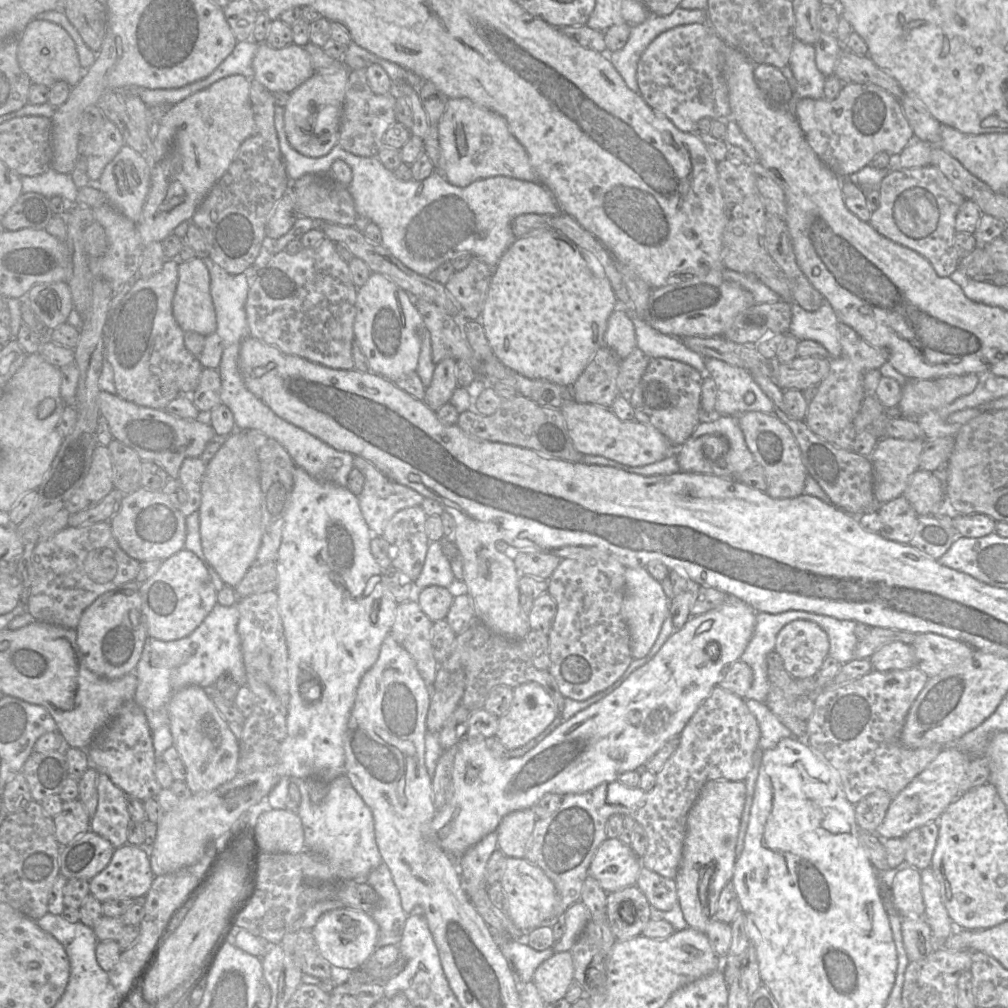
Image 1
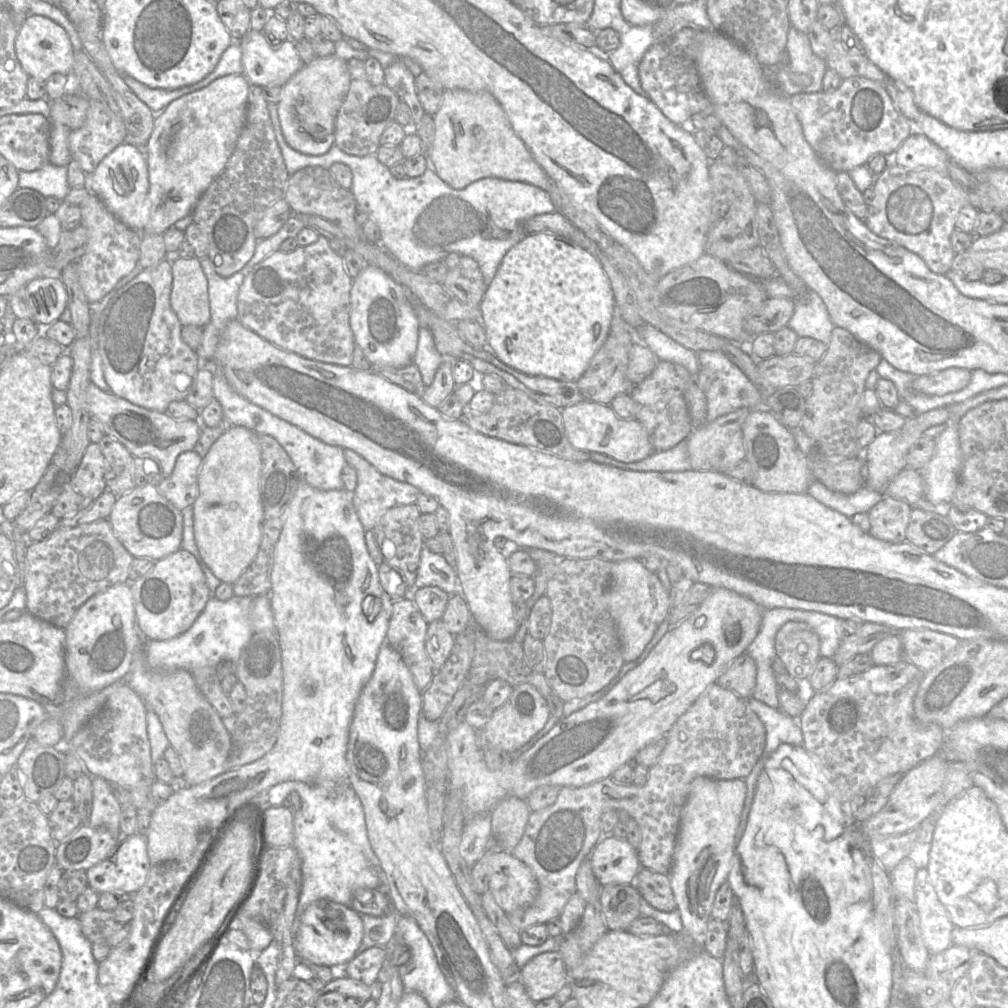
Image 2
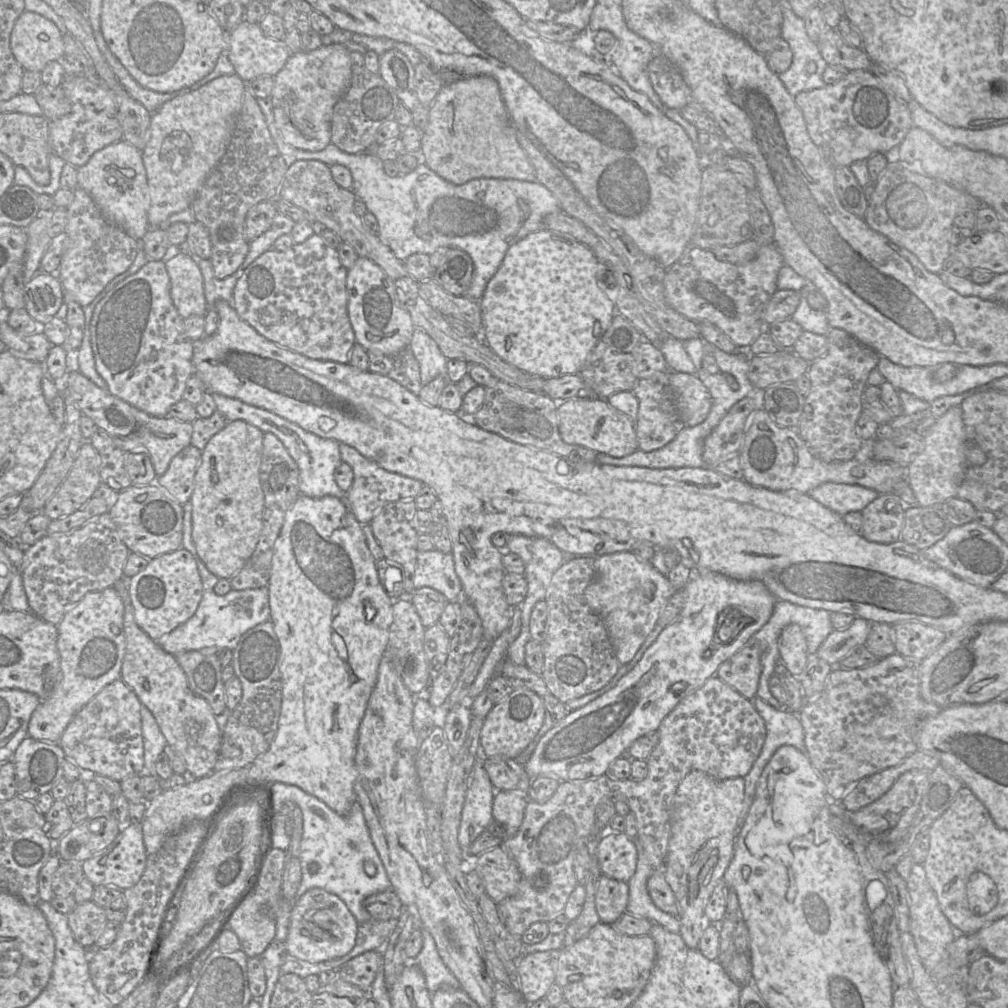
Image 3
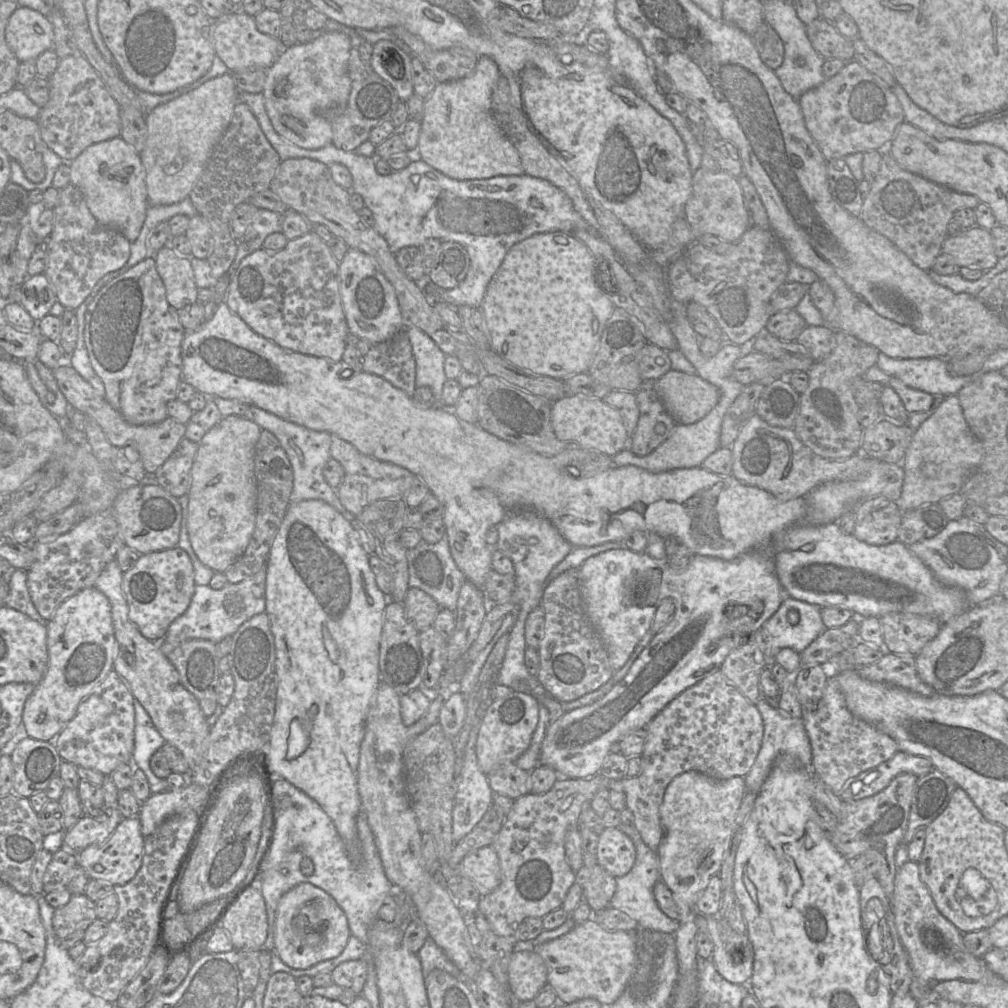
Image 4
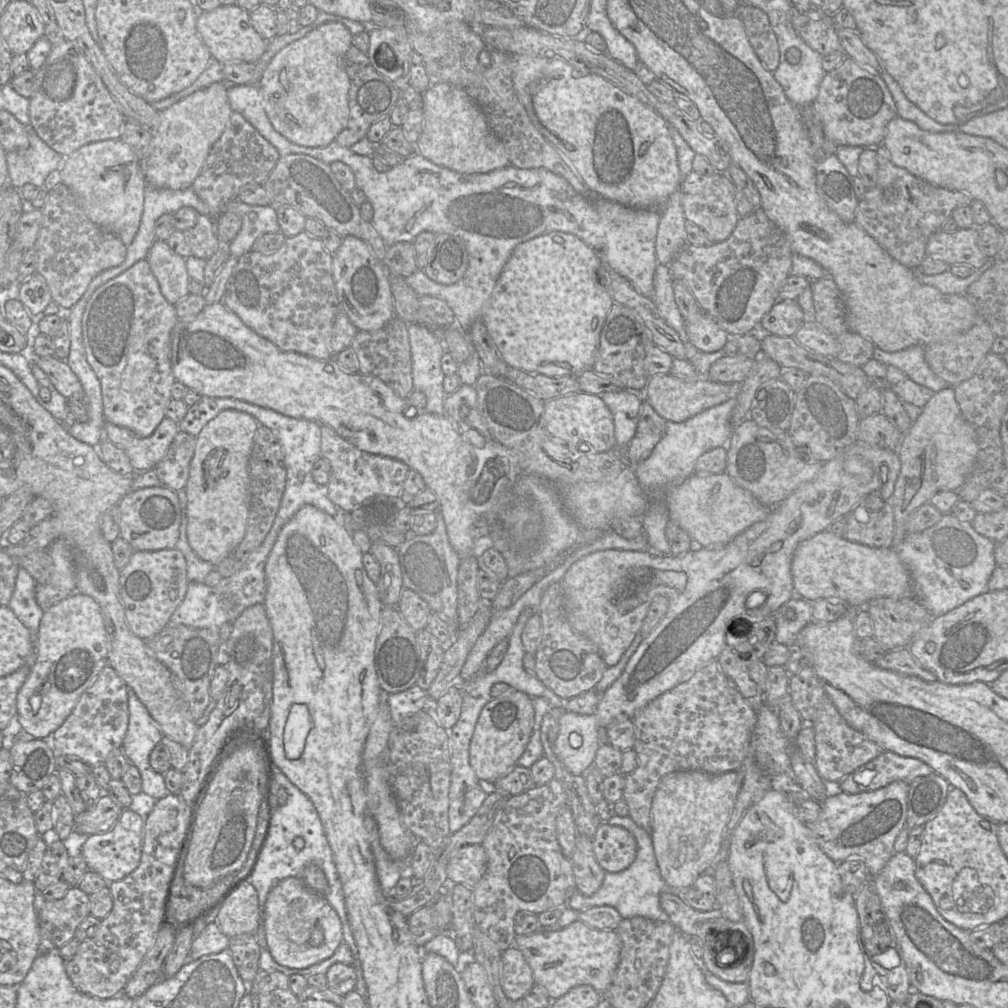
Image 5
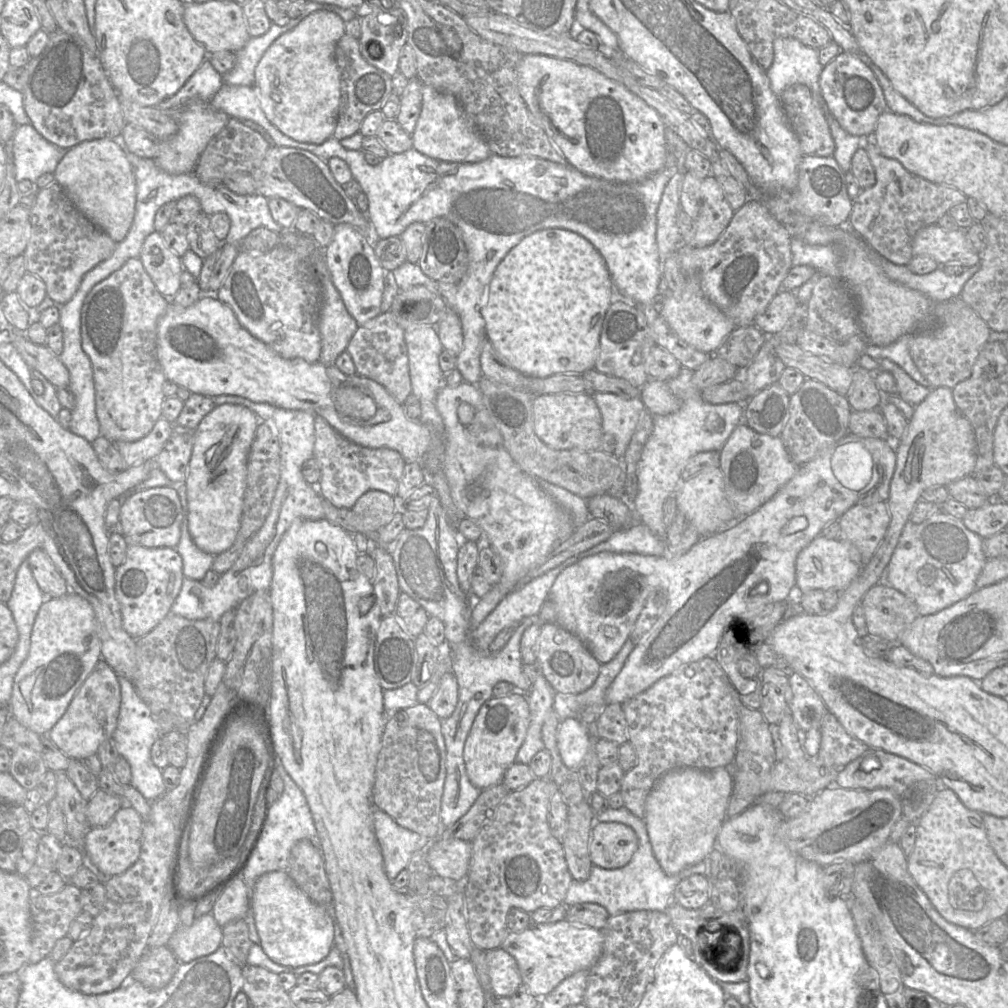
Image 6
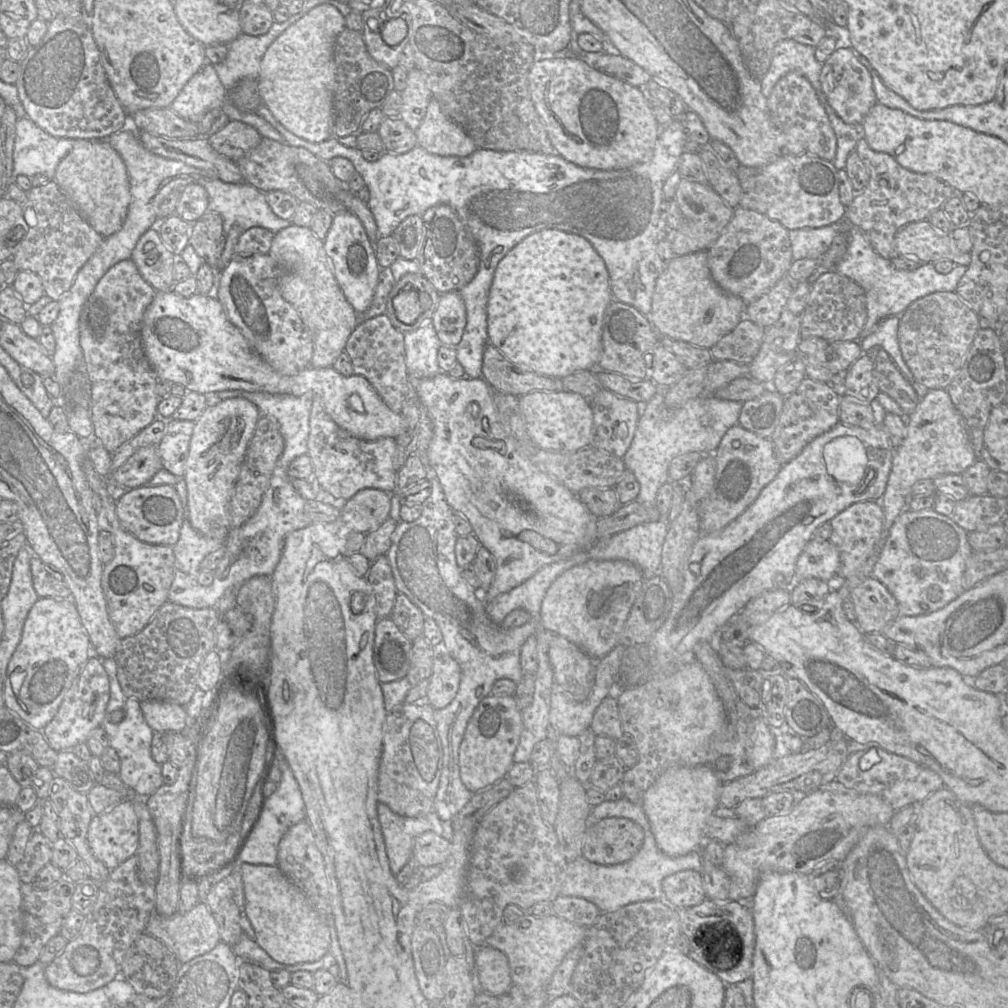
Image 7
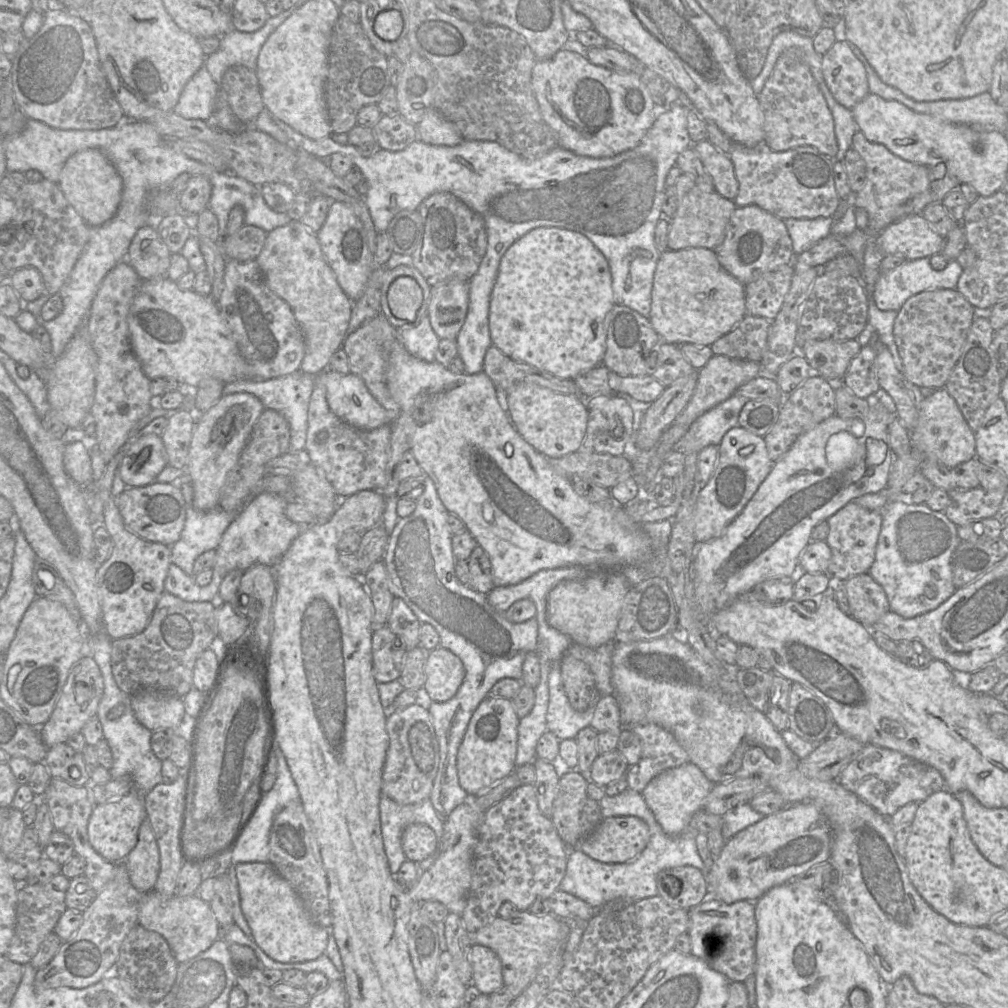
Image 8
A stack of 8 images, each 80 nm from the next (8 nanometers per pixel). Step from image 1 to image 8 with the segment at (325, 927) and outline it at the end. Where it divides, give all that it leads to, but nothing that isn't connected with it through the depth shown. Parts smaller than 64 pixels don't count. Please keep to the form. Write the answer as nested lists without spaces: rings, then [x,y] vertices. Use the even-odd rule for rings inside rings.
[[[245,862],[236,866],[242,914],[256,945],[272,960],[300,963],[315,960],[327,947],[328,929],[317,924],[291,885],[268,863]]]

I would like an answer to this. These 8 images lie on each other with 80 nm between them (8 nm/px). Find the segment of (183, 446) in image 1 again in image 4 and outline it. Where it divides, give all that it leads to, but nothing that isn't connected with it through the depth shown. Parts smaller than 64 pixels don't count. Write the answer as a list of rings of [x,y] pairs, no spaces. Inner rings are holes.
[[[58,366],[52,370],[59,389],[71,407],[92,417],[101,427],[108,441],[115,447],[133,447],[139,453],[147,475],[155,475],[179,442],[185,437],[186,424],[166,417],[163,421],[151,425],[133,425],[115,410],[72,366]]]

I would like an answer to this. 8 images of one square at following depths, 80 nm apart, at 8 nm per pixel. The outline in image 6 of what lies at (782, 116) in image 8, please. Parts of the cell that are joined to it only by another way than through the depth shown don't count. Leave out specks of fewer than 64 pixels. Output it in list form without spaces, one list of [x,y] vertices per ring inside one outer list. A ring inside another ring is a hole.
[[[793,84],[779,99],[803,156],[833,156],[835,142],[829,124],[810,89],[803,84]]]

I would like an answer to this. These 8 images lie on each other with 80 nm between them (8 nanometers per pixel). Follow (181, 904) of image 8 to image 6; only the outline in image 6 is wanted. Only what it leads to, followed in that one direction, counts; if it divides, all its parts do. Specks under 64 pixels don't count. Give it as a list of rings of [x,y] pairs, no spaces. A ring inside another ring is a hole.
[[[204,914],[194,919],[192,925],[180,926],[166,946],[179,963],[188,963],[222,946],[222,929],[212,914]]]

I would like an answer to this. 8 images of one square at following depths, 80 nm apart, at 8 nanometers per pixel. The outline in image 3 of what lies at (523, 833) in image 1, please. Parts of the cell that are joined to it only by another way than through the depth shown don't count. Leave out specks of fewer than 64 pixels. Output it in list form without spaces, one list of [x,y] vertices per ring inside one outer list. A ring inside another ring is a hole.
[[[495,791],[492,804],[492,817],[499,822],[506,837],[514,836],[524,818],[528,799],[517,792]]]

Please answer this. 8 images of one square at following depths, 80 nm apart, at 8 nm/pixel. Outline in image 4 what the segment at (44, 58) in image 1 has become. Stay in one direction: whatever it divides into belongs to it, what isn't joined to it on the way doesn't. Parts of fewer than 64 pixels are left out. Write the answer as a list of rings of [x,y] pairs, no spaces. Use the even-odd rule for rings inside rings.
[[[18,6],[6,25],[5,39],[19,62],[35,61],[43,52],[53,49],[54,32],[46,16]]]

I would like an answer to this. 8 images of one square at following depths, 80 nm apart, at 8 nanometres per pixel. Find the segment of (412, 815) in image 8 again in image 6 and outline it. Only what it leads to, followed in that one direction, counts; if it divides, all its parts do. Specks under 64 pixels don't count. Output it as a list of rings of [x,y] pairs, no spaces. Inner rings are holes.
[[[372,804],[375,835],[383,857],[384,870],[392,882],[406,869],[414,852],[427,849],[433,841],[399,826],[389,815]]]

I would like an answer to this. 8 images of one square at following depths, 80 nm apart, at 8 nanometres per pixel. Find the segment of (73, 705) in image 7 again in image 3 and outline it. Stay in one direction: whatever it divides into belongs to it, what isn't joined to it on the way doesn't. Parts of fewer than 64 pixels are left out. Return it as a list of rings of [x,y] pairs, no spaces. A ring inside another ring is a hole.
[[[122,679],[107,684],[76,713],[63,732],[59,745],[67,759],[74,761],[81,769],[91,770],[118,782],[129,776],[145,775],[141,706],[134,691]]]

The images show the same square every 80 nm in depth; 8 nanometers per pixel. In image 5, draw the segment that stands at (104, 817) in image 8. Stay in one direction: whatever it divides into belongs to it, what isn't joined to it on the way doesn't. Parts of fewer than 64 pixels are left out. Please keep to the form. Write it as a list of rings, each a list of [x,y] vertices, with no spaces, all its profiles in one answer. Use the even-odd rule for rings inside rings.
[[[122,809],[115,824],[105,833],[88,835],[82,847],[87,868],[107,882],[118,881],[134,871],[141,859],[144,835],[144,819],[136,812]]]

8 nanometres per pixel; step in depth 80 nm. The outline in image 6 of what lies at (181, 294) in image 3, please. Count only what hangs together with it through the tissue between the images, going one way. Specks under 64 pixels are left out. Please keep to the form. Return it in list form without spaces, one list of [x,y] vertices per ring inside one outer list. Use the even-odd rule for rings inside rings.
[[[153,231],[145,239],[139,258],[158,291],[166,298],[172,299],[181,288],[180,276],[184,268],[181,257],[166,245],[160,232]]]

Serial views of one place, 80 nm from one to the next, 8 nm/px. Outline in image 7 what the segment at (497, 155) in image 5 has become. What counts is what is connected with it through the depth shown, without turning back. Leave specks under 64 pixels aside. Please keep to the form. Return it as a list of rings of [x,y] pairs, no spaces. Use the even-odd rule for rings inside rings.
[[[433,97],[414,133],[417,146],[432,154],[465,157],[477,149],[472,138],[445,115],[439,102]]]

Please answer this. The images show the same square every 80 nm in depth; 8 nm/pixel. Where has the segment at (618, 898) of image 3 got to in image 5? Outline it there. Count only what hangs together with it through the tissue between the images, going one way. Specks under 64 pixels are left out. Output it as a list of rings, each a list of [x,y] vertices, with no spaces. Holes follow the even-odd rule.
[[[577,834],[574,851],[569,860],[577,889],[585,896],[596,893],[602,885],[605,871],[596,860],[592,840]]]

